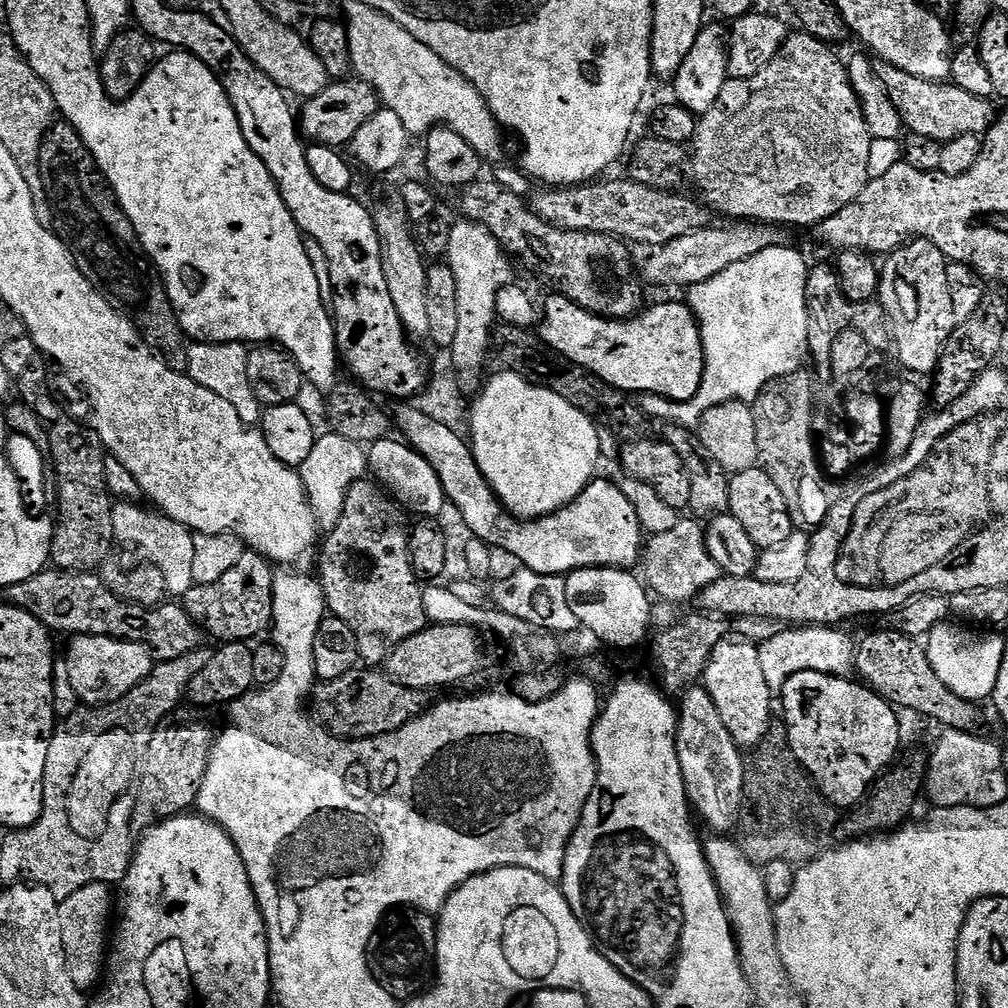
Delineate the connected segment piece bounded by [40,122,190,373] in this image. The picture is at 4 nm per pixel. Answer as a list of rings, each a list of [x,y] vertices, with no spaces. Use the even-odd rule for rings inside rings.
[[[56,122],[49,128],[48,135],[44,137],[44,145],[40,148],[40,176],[44,180],[44,189],[48,191],[48,199],[54,205],[55,227],[64,243],[68,245],[72,261],[78,266],[80,273],[96,287],[96,291],[103,294],[112,309],[121,312],[135,326],[140,332],[140,337],[152,347],[153,352],[164,363],[176,372],[187,373],[190,341],[178,322],[176,310],[164,285],[164,278],[144,253],[138,234],[116,200],[116,195],[112,193],[108,179],[100,173],[95,158],[71,124]]]

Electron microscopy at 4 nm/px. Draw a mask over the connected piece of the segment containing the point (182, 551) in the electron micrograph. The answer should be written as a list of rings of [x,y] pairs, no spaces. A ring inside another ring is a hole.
[[[116,502],[112,506],[115,543],[125,544],[144,555],[147,563],[162,570],[166,586],[173,597],[183,598],[194,584],[194,534],[186,526],[159,510],[143,508],[140,502]],[[152,511],[152,512],[151,512]]]

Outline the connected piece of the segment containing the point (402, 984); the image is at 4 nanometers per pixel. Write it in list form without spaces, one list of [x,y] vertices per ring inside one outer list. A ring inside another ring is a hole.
[[[401,906],[388,913],[368,943],[368,969],[397,1002],[407,1002],[433,983],[437,921],[420,908]]]

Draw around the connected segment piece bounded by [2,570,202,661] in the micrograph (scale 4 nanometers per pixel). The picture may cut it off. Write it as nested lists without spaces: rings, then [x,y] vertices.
[[[45,570],[26,578],[26,582],[3,589],[2,596],[7,603],[38,618],[53,634],[68,632],[72,636],[113,636],[116,640],[129,640],[144,644],[157,661],[182,658],[201,647],[202,629],[179,603],[165,602],[154,608],[132,604],[115,596],[96,575],[95,571]]]

